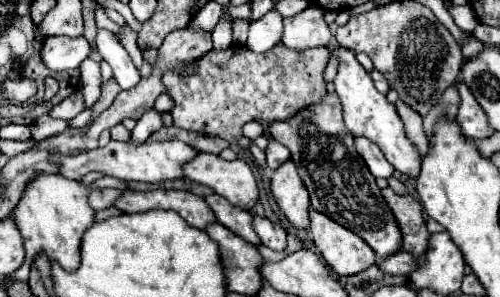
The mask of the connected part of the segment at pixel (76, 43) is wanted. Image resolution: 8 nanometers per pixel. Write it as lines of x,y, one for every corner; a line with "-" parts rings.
48,36
42,44
40,58
42,64
52,72
76,70
90,54
90,44
84,36
68,38
68,36

